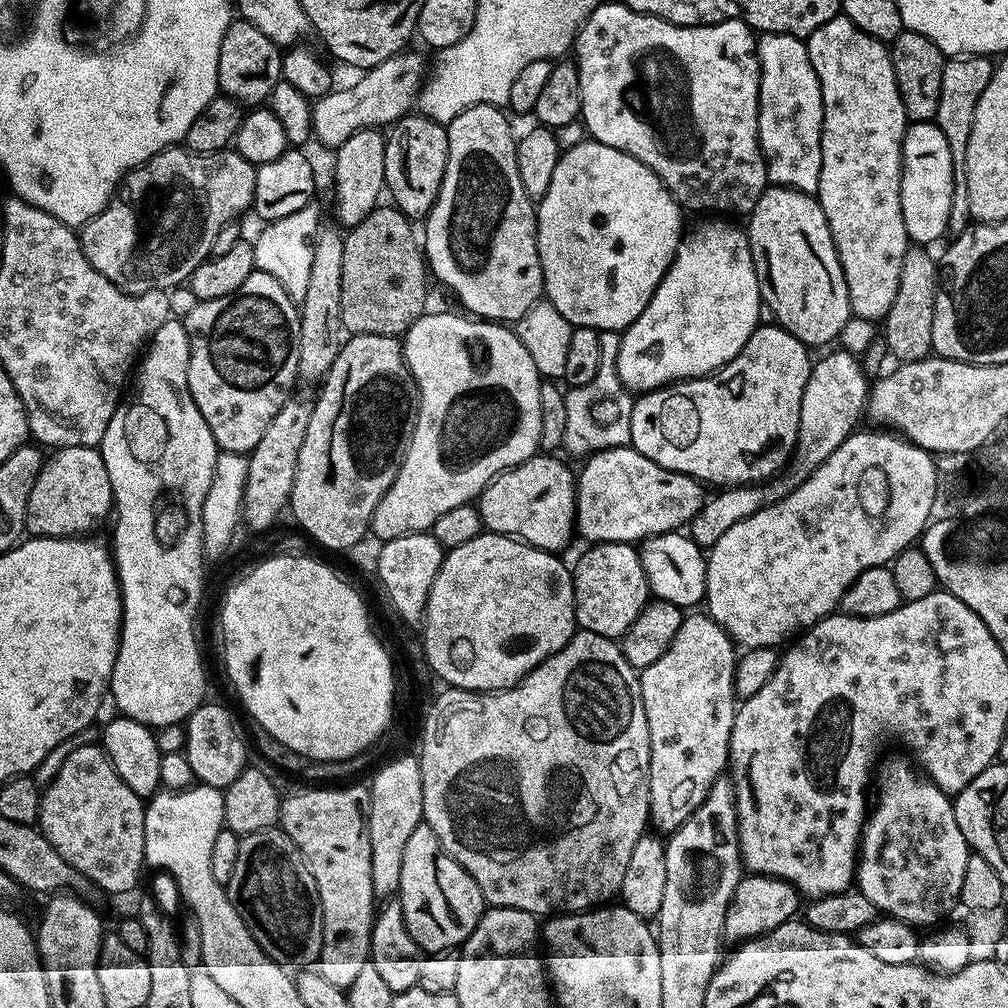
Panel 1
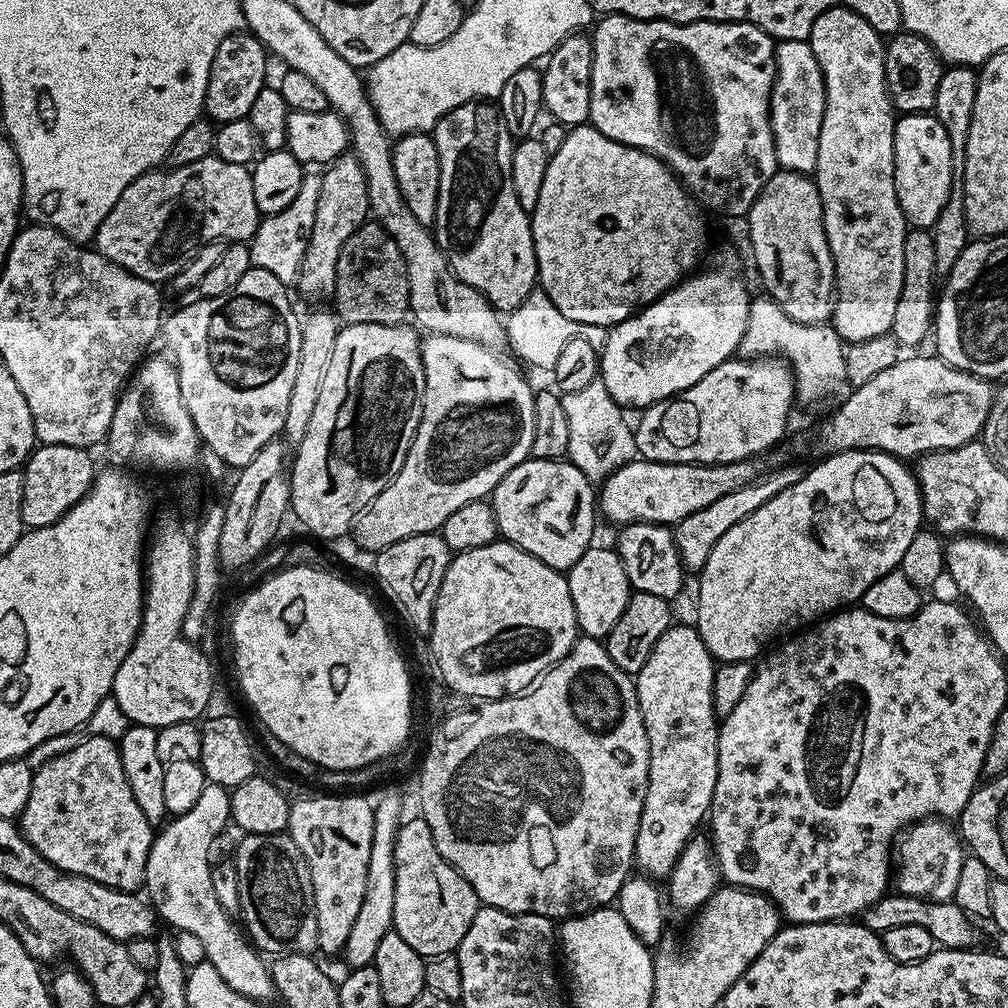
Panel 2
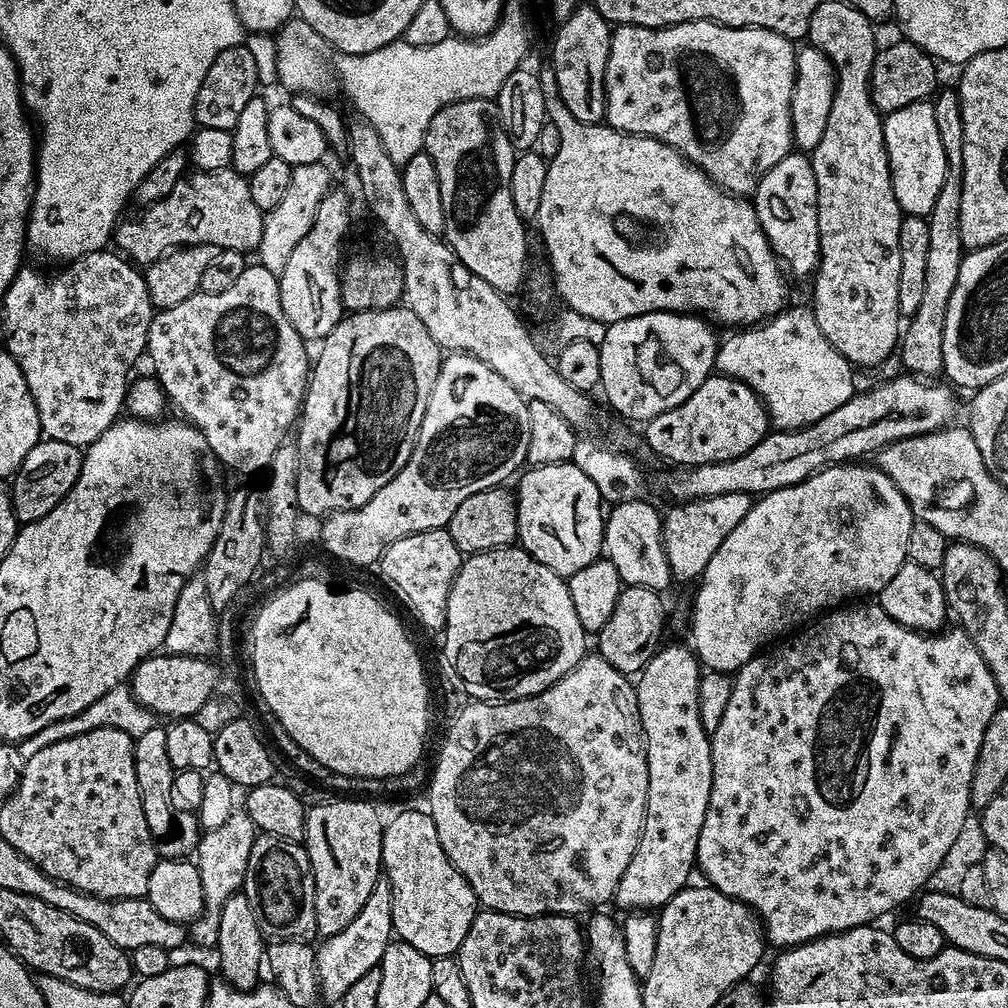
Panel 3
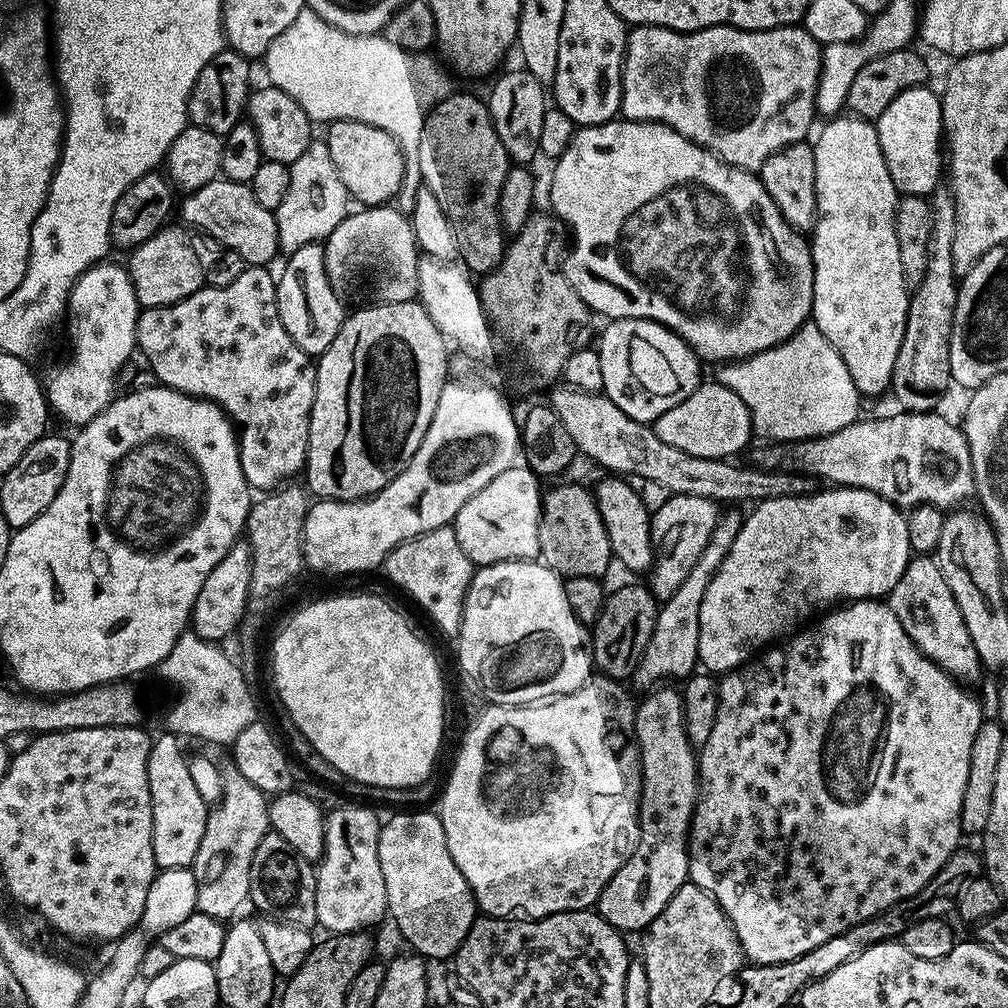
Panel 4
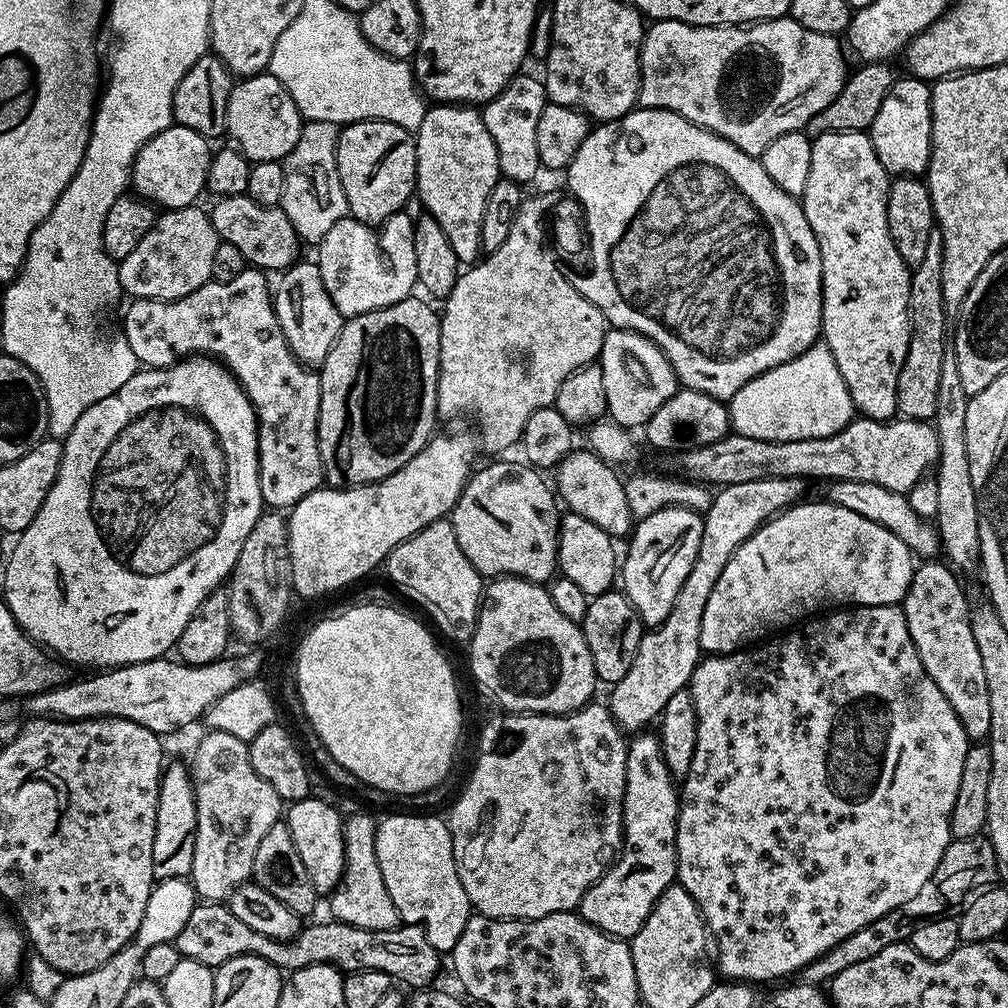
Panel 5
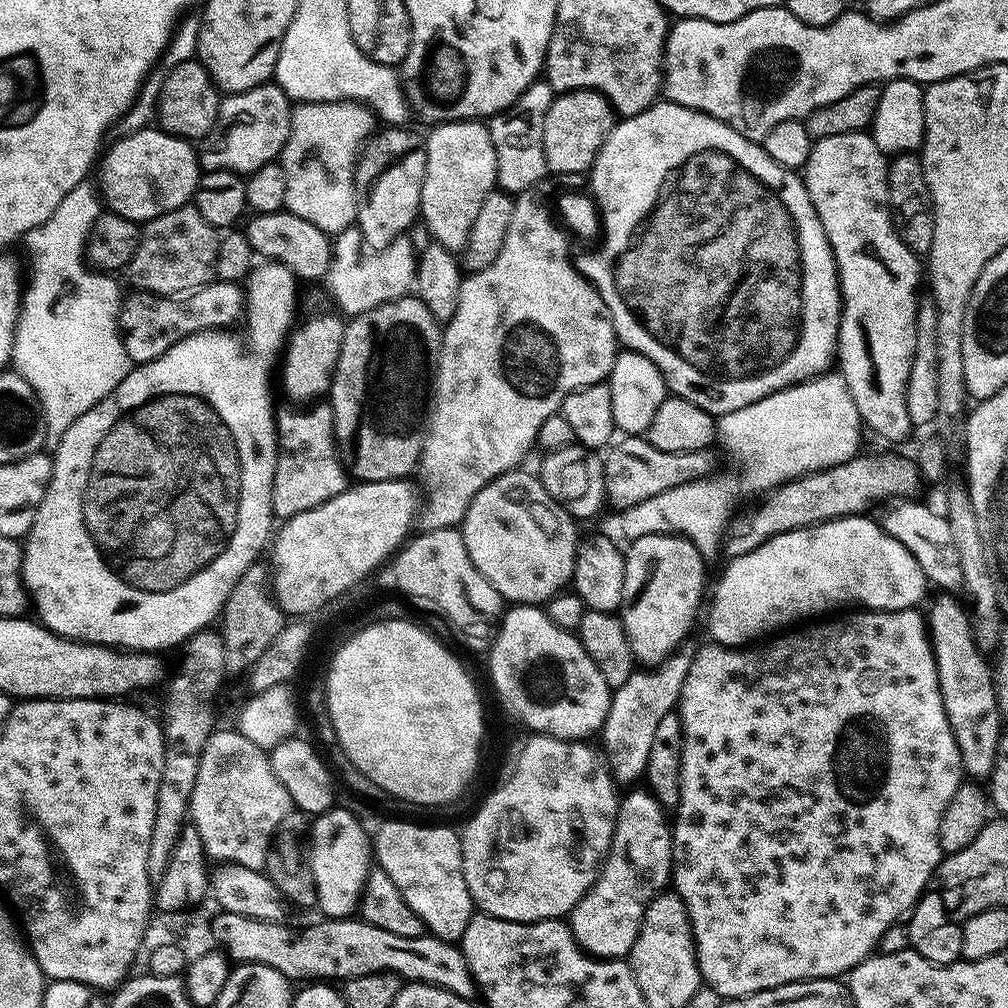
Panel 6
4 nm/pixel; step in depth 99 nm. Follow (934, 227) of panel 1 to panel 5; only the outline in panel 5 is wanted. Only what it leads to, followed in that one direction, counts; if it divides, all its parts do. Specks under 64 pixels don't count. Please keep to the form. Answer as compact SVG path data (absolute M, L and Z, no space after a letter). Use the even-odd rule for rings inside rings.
M907 78L889 87L882 98L882 106L878 106L878 114L872 119L870 135L872 145L878 154L878 162L893 177L918 176L923 177L928 171L930 154L932 153L932 89L923 80Z

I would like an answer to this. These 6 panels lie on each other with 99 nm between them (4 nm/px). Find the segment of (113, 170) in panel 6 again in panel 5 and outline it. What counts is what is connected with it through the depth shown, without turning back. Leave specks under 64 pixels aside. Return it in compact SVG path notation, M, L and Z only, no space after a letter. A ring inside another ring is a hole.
M175 122L150 138L150 142L138 150L136 161L132 164L130 184L135 195L164 210L193 207L199 201L196 199L199 198L200 191L203 193L208 183L214 151L213 145L208 144L211 144L209 137Z

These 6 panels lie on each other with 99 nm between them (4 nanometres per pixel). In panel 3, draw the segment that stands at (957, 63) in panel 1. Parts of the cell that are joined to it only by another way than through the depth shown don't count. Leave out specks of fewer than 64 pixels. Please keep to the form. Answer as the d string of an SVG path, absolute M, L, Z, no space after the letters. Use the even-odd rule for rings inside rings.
M956 90L937 91L932 105L938 135L942 137L942 146L946 150L946 178L942 178L942 190L938 190L934 210L930 210L926 218L930 226L930 247L926 257L925 290L918 310L914 310L914 314L907 317L903 325L898 345L898 357L900 356L901 362L904 363L903 371L917 378L936 378L944 371L942 334L946 334L946 306L950 306L950 294L954 294L954 282L958 282L958 270L966 255L960 229L962 182L964 181L964 159L962 158L964 131L962 130L960 93Z

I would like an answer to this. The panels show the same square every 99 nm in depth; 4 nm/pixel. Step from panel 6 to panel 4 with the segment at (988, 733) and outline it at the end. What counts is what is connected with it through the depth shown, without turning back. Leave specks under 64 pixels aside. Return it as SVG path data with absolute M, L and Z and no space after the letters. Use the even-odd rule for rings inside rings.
M913 555L902 578L898 578L898 586L894 586L894 590L888 593L886 603L894 610L902 630L906 630L906 634L914 642L914 646L918 646L922 655L930 658L961 685L972 686L980 672L982 673L978 650L974 650L974 642L970 642L970 630L966 630L966 622L962 622L962 610L958 610L958 602L954 602L954 594L950 594L950 586L946 586L946 578L942 578L942 570L931 555Z

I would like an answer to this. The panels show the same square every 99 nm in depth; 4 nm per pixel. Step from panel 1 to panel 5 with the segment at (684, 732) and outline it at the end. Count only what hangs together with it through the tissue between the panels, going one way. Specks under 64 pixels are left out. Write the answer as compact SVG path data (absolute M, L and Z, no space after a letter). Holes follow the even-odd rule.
M644 730L635 735L628 746L628 757L626 758L626 794L624 795L624 843L618 853L618 859L609 867L608 871L600 877L600 881L591 884L588 892L580 900L578 914L586 922L590 922L595 928L604 931L605 937L608 938L631 938L638 934L638 930L642 926L642 922L646 922L646 918L650 914L650 910L654 910L654 906L658 902L658 898L662 894L662 890L666 890L677 879L676 874L676 823L678 822L678 814L680 813L680 797L678 795L677 781L673 780L670 770L664 761L662 754L662 746L660 745L659 735L653 734L651 731Z

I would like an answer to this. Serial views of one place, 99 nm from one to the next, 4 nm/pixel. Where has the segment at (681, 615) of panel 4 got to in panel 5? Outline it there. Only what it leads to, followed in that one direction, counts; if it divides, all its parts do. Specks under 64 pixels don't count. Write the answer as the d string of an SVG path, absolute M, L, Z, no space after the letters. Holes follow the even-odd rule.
M801 477L794 478L766 478L758 482L738 482L737 484L726 484L719 489L720 492L711 497L711 504L707 511L703 513L704 525L702 526L702 542L698 546L698 558L694 558L694 566L687 575L686 582L682 584L678 598L674 604L674 610L667 618L655 625L651 630L645 631L642 642L638 646L638 654L634 654L634 662L630 670L626 670L626 678L622 678L617 684L611 685L612 701L610 707L612 717L615 718L621 729L628 734L636 734L649 727L648 723L655 721L663 712L666 702L670 702L673 694L678 694L678 690L688 688L694 670L702 659L702 649L700 639L702 638L702 614L706 611L706 602L710 599L710 593L714 591L718 578L722 578L722 570L726 570L726 562L746 542L754 533L777 516L784 509L793 507L801 503L806 487L805 481Z

